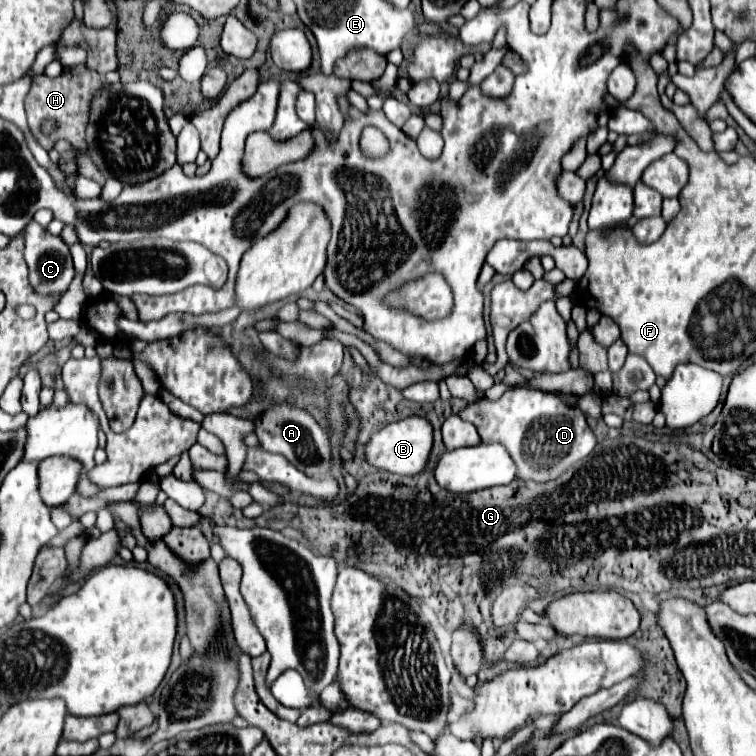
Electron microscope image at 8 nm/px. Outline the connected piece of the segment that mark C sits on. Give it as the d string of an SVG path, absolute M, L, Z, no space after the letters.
M30 221L24 229L24 261L30 269L30 283L40 293L64 293L70 281L74 279L74 267L68 245L60 237L50 235L36 221Z

